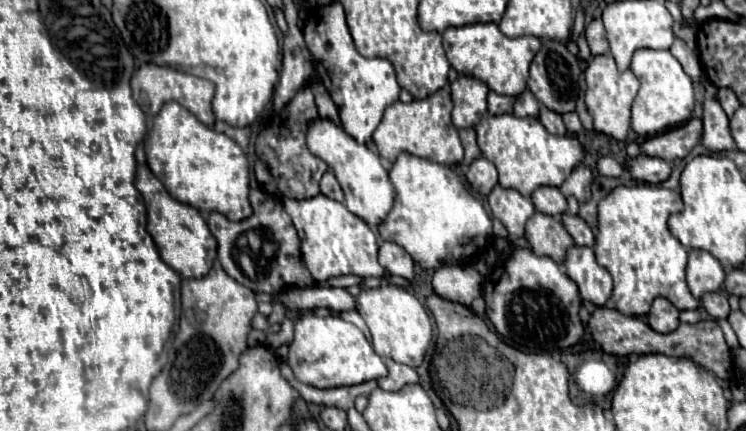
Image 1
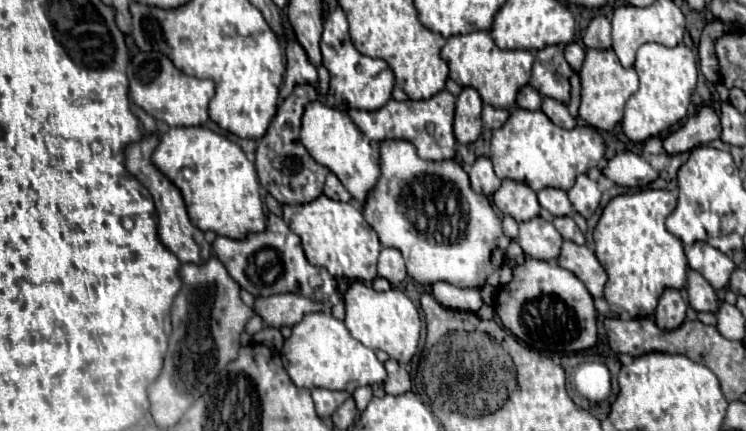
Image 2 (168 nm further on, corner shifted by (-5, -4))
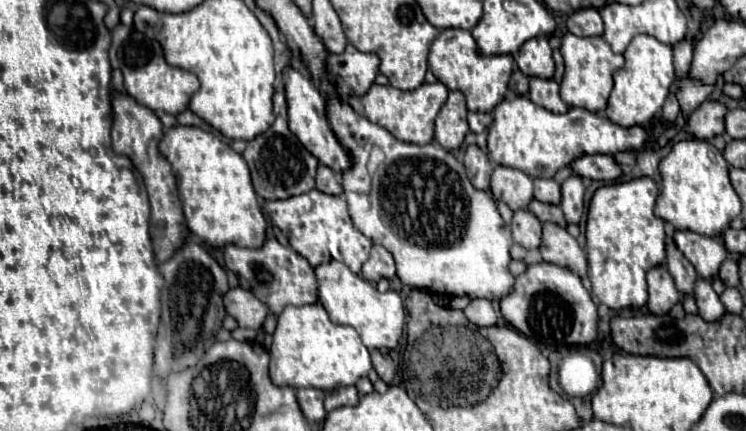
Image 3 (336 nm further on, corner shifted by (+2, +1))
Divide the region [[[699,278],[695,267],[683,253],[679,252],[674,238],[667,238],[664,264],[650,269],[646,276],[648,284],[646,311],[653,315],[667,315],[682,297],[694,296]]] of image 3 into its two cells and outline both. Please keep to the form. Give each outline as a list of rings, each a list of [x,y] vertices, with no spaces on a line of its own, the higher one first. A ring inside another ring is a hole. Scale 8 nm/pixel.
[[[674,238],[666,240],[666,258],[664,262],[667,272],[673,277],[676,289],[681,297],[694,296],[695,285],[700,278],[683,253],[679,252]]]
[[[664,264],[650,269],[646,276],[648,284],[648,300],[646,311],[653,315],[667,315],[672,307],[682,299],[671,274]]]

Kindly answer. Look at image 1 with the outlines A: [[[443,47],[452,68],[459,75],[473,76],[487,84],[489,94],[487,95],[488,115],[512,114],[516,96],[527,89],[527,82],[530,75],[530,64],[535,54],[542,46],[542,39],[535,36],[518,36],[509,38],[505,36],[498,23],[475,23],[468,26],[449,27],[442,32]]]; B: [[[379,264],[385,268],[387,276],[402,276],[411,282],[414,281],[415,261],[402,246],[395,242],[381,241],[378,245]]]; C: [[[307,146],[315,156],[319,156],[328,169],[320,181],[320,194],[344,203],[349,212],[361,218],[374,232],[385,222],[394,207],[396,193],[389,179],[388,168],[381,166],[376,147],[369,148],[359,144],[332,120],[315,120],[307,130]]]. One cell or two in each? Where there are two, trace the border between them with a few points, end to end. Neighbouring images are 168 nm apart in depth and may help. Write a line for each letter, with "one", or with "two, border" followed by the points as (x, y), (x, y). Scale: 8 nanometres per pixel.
A: two, border (490, 91), (503, 94), (515, 97)
B: one
C: two, border (328, 169), (332, 171), (342, 190), (344, 202)

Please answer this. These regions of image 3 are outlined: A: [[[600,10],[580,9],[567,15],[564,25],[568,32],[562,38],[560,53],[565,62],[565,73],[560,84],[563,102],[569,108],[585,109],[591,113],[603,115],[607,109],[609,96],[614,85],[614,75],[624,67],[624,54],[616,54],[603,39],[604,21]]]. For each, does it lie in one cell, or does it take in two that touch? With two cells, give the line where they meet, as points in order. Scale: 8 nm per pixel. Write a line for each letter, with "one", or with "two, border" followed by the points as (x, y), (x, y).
A: two, border (568, 32), (572, 32), (576, 36), (601, 36)

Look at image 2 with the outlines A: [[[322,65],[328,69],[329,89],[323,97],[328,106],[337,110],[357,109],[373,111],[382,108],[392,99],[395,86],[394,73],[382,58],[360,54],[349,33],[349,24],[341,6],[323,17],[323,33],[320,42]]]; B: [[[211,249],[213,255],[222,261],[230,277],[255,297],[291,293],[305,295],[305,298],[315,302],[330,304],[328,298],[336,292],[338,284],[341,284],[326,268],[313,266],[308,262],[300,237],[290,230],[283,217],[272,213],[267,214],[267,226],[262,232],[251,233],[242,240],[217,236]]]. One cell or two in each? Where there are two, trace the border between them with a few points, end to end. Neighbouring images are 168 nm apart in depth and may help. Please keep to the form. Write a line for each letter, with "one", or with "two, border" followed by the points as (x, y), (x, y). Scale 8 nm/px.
A: one
B: one

